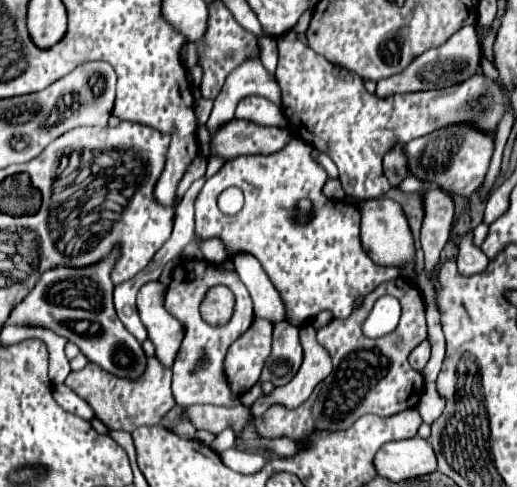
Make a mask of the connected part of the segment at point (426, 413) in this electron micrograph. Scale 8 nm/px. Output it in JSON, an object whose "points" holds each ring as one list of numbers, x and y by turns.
{"points":[[426,382,424,386,424,392,420,396,420,402,418,402,418,410,420,410,420,416,426,424,432,424,444,410,444,396,440,396,438,388,436,388,436,382]]}

